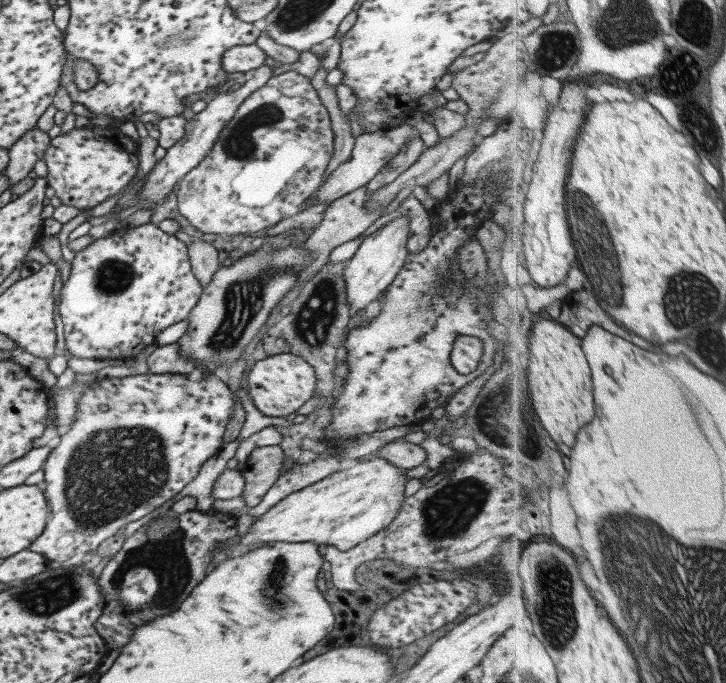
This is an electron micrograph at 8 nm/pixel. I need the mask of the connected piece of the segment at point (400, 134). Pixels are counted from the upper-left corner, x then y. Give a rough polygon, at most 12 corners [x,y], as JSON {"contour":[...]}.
{"contour":[[404,123],[355,138],[309,206],[370,180],[418,131]]}

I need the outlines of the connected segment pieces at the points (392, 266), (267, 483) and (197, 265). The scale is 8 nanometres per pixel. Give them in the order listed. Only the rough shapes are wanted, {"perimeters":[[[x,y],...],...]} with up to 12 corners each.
{"perimeters":[[[406,217],[367,236],[345,261],[351,312],[364,310],[409,253]],[[280,445],[256,447],[246,460],[241,495],[246,509],[260,504],[279,479]],[[198,238],[188,246],[195,277],[206,286],[222,266],[218,245]]]}

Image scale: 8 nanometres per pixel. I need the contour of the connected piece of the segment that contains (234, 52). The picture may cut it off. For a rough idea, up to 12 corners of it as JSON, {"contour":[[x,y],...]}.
{"contour":[[256,43],[224,53],[228,74],[247,73],[264,65],[267,54]]}

